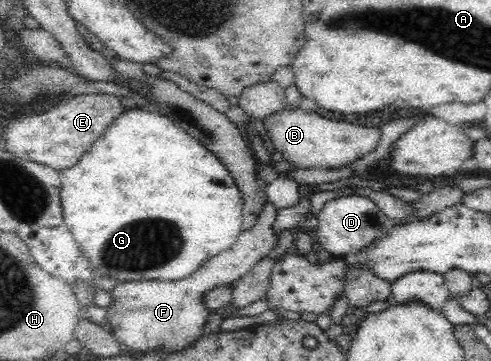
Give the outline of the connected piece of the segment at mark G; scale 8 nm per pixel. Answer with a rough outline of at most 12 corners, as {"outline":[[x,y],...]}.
{"outline":[[149,108],[61,175],[97,274],[178,281],[234,245],[224,162]]}

